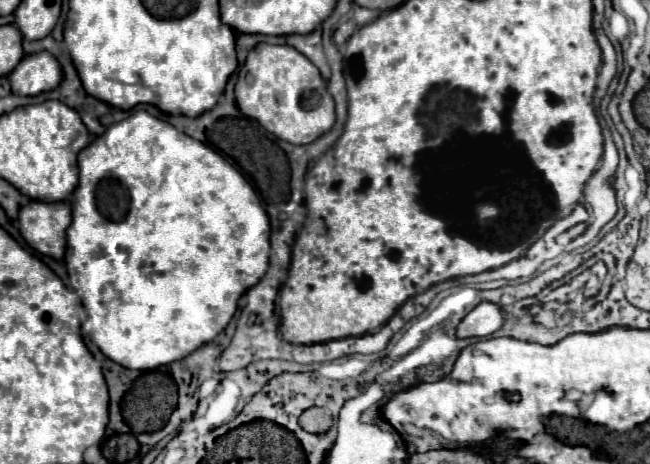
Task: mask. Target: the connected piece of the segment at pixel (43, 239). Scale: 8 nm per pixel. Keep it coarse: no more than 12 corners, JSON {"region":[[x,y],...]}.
{"region":[[30,200],[18,214],[34,250],[62,258],[68,202]]}

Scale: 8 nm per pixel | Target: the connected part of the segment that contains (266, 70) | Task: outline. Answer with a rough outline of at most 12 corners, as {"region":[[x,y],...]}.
{"region":[[260,42],[238,72],[242,114],[290,144],[336,122],[318,68]]}

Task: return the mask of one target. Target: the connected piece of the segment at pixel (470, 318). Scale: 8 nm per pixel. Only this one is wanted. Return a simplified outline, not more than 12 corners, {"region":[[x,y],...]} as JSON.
{"region":[[482,302],[458,324],[460,338],[482,338],[504,324],[502,306]]}

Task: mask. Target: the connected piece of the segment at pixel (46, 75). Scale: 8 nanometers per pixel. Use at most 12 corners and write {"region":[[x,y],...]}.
{"region":[[50,52],[24,56],[8,78],[14,94],[54,90],[62,70]]}

